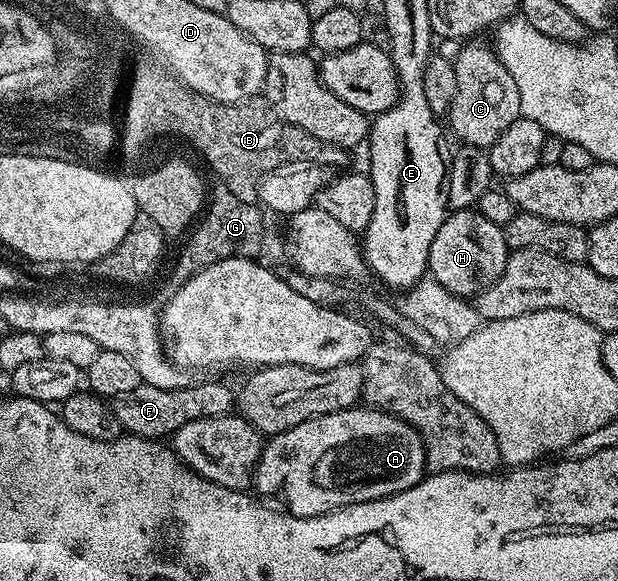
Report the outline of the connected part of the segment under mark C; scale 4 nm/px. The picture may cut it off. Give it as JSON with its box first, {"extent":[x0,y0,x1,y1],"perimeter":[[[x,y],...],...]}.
{"extent":[447,42,521,150],"perimeter":[[[480,42],[465,43],[454,57],[458,94],[448,111],[447,119],[452,120],[457,141],[487,150],[496,141],[498,134],[502,134],[502,130],[506,130],[506,126],[510,126],[510,122],[521,115],[520,99],[518,86],[514,86],[514,78],[500,57],[489,45],[487,48],[484,44],[476,43]]]}

